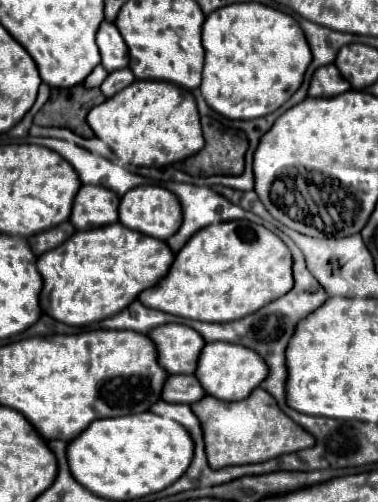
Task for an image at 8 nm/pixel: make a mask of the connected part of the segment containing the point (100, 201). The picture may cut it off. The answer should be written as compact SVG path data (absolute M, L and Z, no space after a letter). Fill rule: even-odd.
M81 185L73 201L69 221L75 229L95 229L111 225L117 221L117 205L117 193L99 185Z

